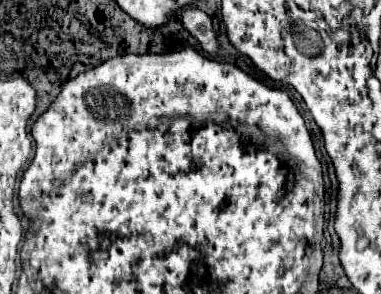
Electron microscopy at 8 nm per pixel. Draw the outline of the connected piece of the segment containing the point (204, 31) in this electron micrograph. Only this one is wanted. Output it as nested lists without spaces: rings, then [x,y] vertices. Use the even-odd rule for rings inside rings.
[[[188,8],[182,12],[182,26],[186,32],[190,32],[202,46],[204,52],[214,54],[218,50],[218,40],[212,28],[212,18],[198,10],[198,8]]]

